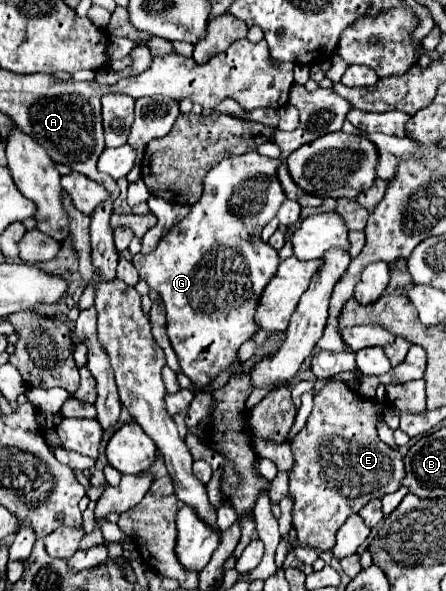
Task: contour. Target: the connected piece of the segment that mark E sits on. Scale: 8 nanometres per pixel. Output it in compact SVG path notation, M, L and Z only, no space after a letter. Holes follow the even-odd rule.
M328 381L316 395L314 395L314 407L312 407L312 413L310 413L310 417L308 417L308 421L306 421L306 425L304 425L304 429L292 439L292 443L290 443L290 447L292 447L292 451L294 451L294 457L296 457L296 465L294 465L294 469L292 469L292 473L290 473L290 493L292 493L292 497L294 497L294 531L296 531L296 537L298 537L298 541L302 543L302 545L310 545L310 547L314 547L314 549L320 549L320 551L332 551L332 547L334 547L334 537L336 537L336 531L338 531L338 527L346 521L346 517L350 517L350 515L354 515L354 513L358 513L370 499L378 499L378 497L384 497L386 493L394 493L400 485L402 485L402 477L404 477L404 463L402 463L402 455L398 453L398 449L394 449L394 447L388 447L386 443L382 443L380 439L378 439L378 435L376 435L376 407L374 407L374 403L372 401L368 401L368 399L360 399L358 397L358 393L352 393L352 389L350 387L346 387L342 381ZM322 441L332 441L332 443L336 443L336 447L332 445L332 453L330 455L320 455L320 449L322 449Z

